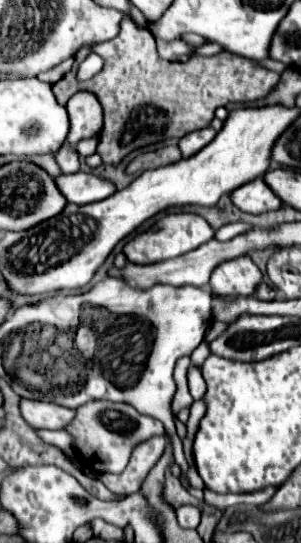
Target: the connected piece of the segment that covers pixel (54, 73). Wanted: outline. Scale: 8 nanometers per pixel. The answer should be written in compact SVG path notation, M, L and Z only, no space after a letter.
M66 59L64 63L60 63L60 65L56 65L56 67L52 67L50 71L44 71L44 73L40 73L38 75L38 79L40 81L46 81L46 83L56 83L58 79L62 79L62 75L72 67L72 63L74 63L74 59Z

